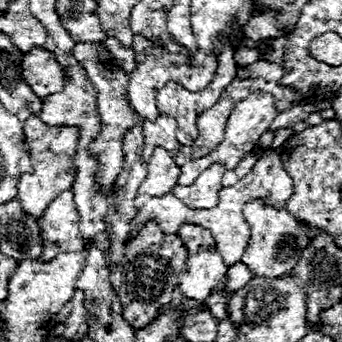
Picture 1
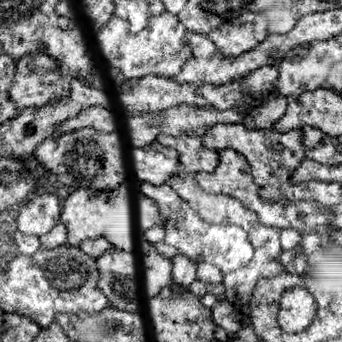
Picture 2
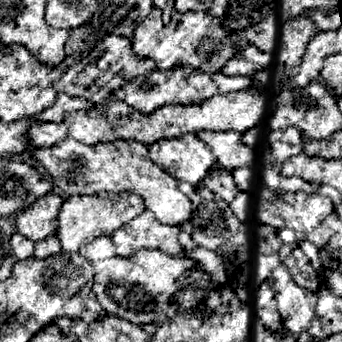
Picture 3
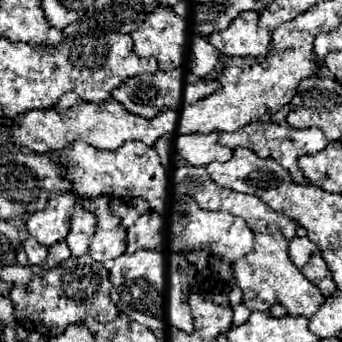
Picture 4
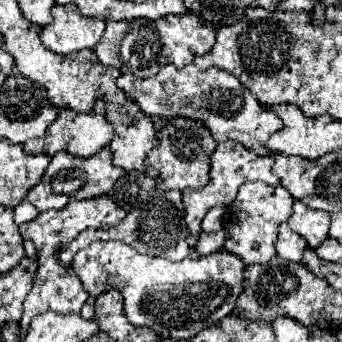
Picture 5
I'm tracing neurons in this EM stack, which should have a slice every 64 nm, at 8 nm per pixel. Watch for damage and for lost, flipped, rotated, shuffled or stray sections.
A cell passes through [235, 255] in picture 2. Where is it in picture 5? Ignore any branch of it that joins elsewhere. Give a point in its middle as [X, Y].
[157, 228]

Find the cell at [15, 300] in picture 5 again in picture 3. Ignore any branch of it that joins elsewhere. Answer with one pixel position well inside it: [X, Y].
[292, 256]

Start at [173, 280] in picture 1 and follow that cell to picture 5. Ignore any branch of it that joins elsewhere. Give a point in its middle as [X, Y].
[230, 165]

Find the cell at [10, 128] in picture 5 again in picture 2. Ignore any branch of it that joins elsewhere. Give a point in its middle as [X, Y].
[324, 109]

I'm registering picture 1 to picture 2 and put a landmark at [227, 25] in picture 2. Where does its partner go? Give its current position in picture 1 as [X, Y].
[32, 78]

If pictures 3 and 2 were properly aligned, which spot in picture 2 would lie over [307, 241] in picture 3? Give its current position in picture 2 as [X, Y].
[313, 245]

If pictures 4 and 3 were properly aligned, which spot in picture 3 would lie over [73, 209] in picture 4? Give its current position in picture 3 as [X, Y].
[65, 207]

